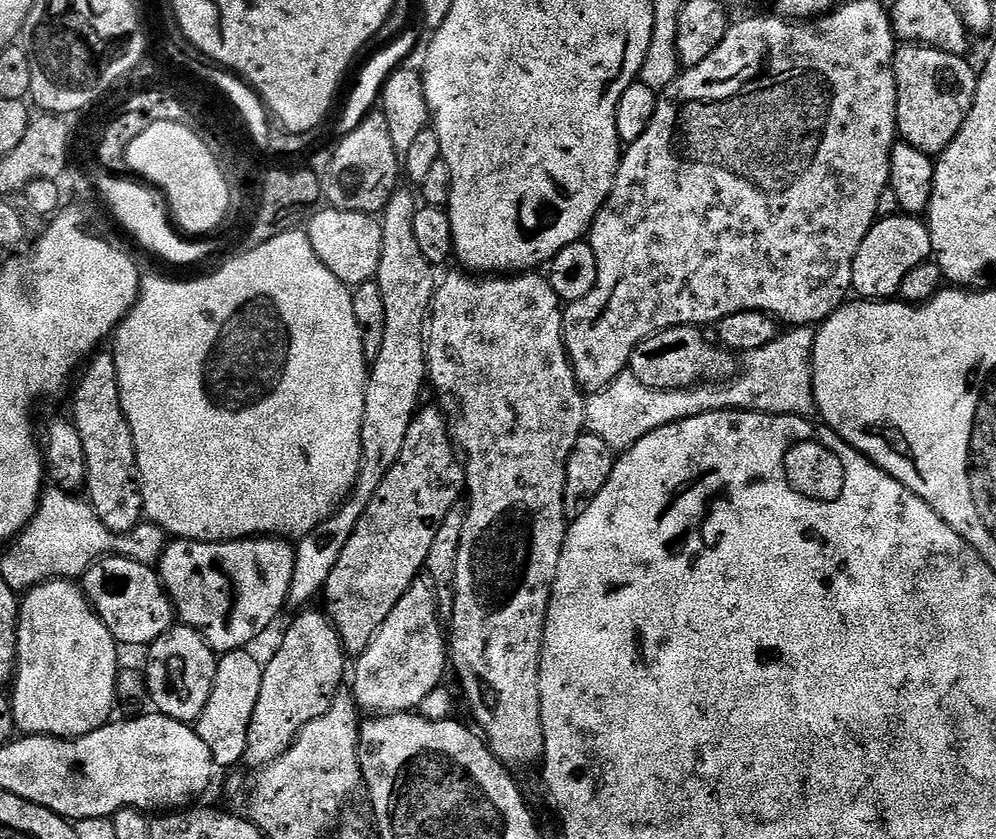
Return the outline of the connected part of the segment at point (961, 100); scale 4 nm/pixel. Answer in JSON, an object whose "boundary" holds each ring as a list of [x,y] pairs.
{"boundary":[[[919,44],[897,47],[896,60],[892,64],[896,71],[896,130],[903,143],[929,154],[939,154],[954,142],[958,130],[962,130],[962,122],[968,117],[976,93],[978,72],[966,61],[964,56],[955,56],[940,48]]]}

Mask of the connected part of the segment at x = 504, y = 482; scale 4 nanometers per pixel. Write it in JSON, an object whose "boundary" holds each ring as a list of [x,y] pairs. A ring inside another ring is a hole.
{"boundary":[[[463,271],[460,272],[452,272],[445,280],[443,277],[443,279],[437,283],[436,292],[432,295],[432,307],[426,321],[426,355],[428,357],[427,379],[430,381],[431,387],[433,384],[433,386],[436,387],[437,394],[444,399],[445,405],[443,404],[443,407],[450,413],[450,431],[457,449],[459,449],[461,453],[468,452],[468,460],[466,456],[466,463],[464,464],[464,474],[466,477],[466,492],[467,496],[469,496],[468,500],[466,496],[466,511],[464,513],[464,525],[462,526],[462,542],[458,546],[456,597],[454,598],[454,610],[452,611],[452,618],[450,621],[450,664],[453,669],[456,667],[456,676],[460,679],[460,688],[464,691],[464,700],[468,703],[468,708],[472,711],[473,718],[476,719],[477,725],[475,724],[475,727],[486,737],[492,753],[498,757],[500,763],[507,766],[509,769],[517,770],[516,768],[528,768],[531,764],[539,765],[544,758],[544,731],[542,730],[542,714],[540,713],[540,655],[544,649],[544,627],[546,626],[546,618],[548,617],[548,607],[552,601],[552,587],[554,586],[556,575],[558,574],[558,562],[560,561],[560,555],[564,549],[564,538],[568,535],[568,524],[566,523],[566,517],[564,515],[566,462],[574,450],[574,442],[578,442],[578,438],[585,431],[584,401],[586,399],[586,393],[576,380],[576,375],[572,369],[572,363],[568,357],[568,351],[564,345],[564,313],[562,311],[562,301],[558,298],[558,294],[554,294],[554,290],[550,286],[548,279],[543,275],[537,274],[535,271],[525,272],[523,274],[465,274]]]}

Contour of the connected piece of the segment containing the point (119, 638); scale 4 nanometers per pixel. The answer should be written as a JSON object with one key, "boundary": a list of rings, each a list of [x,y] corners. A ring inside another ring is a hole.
{"boundary":[[[109,554],[96,560],[82,577],[84,595],[93,610],[102,618],[106,630],[116,639],[117,645],[129,644],[143,649],[151,646],[162,634],[174,627],[174,605],[160,580],[160,573],[151,564],[134,562],[125,556]]]}

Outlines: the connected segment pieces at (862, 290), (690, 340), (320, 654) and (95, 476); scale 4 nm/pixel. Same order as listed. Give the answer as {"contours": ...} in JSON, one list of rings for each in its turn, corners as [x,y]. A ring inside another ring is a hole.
{"contours":[[[[897,214],[877,219],[876,223],[862,238],[862,246],[858,246],[858,254],[854,254],[854,270],[852,271],[852,292],[861,300],[887,301],[895,297],[902,286],[902,278],[914,270],[914,266],[924,264],[932,256],[932,239],[927,223],[916,214]]],[[[699,327],[663,328],[646,338],[634,350],[630,371],[642,386],[651,388],[691,388],[701,381],[723,382],[736,375],[738,360],[719,343],[707,344]]],[[[300,610],[295,613],[296,617],[292,620],[292,625],[284,632],[284,637],[280,640],[280,649],[269,658],[268,664],[263,665],[264,673],[262,674],[262,690],[258,690],[258,706],[254,706],[254,714],[250,718],[250,726],[246,734],[246,754],[244,755],[243,763],[249,764],[250,767],[256,768],[255,770],[263,770],[267,764],[272,764],[282,754],[286,754],[286,750],[292,745],[298,733],[304,729],[310,722],[314,722],[318,718],[322,718],[322,714],[326,714],[332,708],[332,702],[336,699],[338,693],[341,691],[340,679],[344,676],[344,660],[346,661],[346,653],[344,646],[340,642],[340,635],[335,626],[332,625],[331,620],[323,611],[308,612],[312,610]]],[[[100,350],[83,365],[75,381],[76,393],[72,396],[70,419],[82,438],[82,450],[86,450],[86,499],[92,505],[94,514],[106,526],[106,530],[117,534],[132,532],[145,519],[144,499],[140,493],[140,471],[136,465],[136,451],[132,428],[128,425],[126,414],[122,410],[120,391],[118,390],[118,370],[116,358],[111,351]]]]}

